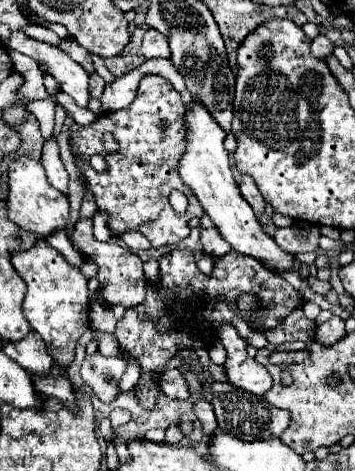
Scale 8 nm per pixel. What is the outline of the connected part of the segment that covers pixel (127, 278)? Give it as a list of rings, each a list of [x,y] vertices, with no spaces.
[[[80,218],[74,224],[70,240],[86,260],[90,260],[98,266],[98,274],[96,274],[96,278],[100,282],[98,292],[100,292],[100,298],[104,300],[104,304],[108,304],[108,306],[122,304],[124,308],[136,308],[146,300],[146,278],[142,272],[142,260],[136,254],[130,254],[126,248],[122,248],[114,242],[96,240],[92,234],[92,218]]]

